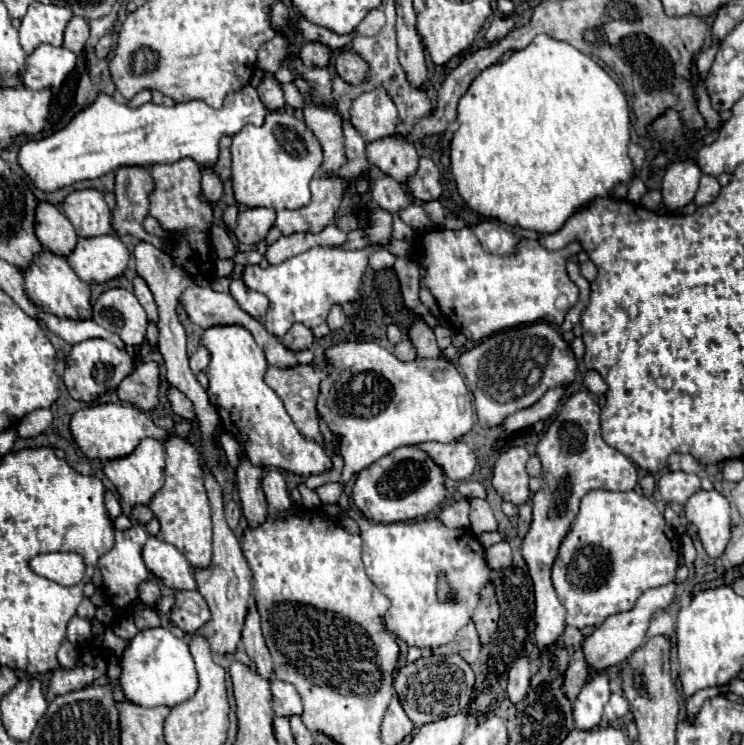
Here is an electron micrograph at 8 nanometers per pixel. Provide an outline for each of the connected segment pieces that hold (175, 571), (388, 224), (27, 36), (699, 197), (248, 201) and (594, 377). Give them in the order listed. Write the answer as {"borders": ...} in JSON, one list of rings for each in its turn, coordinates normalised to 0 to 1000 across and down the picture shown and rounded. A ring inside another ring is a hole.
{"borders":[[[[202,719],[191,738],[196,762],[218,779],[231,792],[263,792],[261,773],[255,768],[255,757],[245,741],[239,741],[231,730]]],[[[516,282],[497,285],[497,306],[492,309],[500,325],[522,330],[527,325],[527,287]]],[[[43,5],[30,24],[27,35],[27,59],[30,64],[43,72],[54,59],[83,62],[86,56],[86,38],[97,24],[94,11],[73,8],[73,5]]],[[[946,234],[946,236],[941,239],[941,252],[938,252],[938,258],[935,258],[933,274],[935,274],[935,277],[954,274],[954,271],[965,263],[965,258],[968,258],[968,247],[965,247],[965,242],[962,242],[960,236]]],[[[366,150],[355,169],[328,169],[312,185],[312,255],[320,274],[336,279],[398,282],[417,274],[414,247],[430,228],[433,199],[422,177],[387,150]]],[[[790,499],[790,502],[785,505],[785,518],[788,518],[796,529],[801,529],[801,532],[812,532],[815,523],[817,523],[815,513],[806,507],[804,499]]]]}

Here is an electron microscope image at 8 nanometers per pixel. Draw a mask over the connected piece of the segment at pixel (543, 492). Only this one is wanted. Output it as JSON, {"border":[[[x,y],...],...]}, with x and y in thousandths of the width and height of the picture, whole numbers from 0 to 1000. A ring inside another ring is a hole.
{"border":[[[793,526],[769,529],[750,558],[737,572],[734,583],[720,599],[720,609],[728,620],[728,655],[718,663],[718,695],[715,706],[702,728],[702,746],[710,757],[710,768],[718,781],[720,800],[720,862],[726,870],[747,862],[758,848],[758,813],[753,811],[745,787],[742,787],[742,757],[747,752],[747,741],[766,714],[777,693],[780,668],[793,658],[820,658],[820,660],[844,660],[858,650],[858,634],[849,617],[836,612],[831,604],[815,599],[806,585],[806,548]]]}

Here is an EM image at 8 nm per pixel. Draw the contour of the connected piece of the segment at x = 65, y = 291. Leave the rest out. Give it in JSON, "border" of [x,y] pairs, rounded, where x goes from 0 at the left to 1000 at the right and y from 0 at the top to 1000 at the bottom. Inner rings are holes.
{"border":[[[56,336],[54,346],[32,365],[32,381],[40,403],[59,419],[67,419],[78,427],[94,430],[121,430],[124,408],[121,408],[121,384],[110,379],[102,365],[94,360],[86,344],[75,344],[65,336]]]}

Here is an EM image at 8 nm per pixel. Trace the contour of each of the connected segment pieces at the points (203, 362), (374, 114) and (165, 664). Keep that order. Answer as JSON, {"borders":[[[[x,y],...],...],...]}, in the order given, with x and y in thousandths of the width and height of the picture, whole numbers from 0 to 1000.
{"borders":[[[[274,464],[263,475],[255,478],[255,494],[258,494],[261,502],[266,502],[269,497],[274,497],[280,489],[282,489],[282,472]]],[[[516,118],[481,129],[470,145],[470,164],[492,193],[530,183],[538,166],[535,148]]],[[[202,843],[185,848],[175,867],[167,872],[161,918],[169,937],[185,948],[234,950],[237,945],[255,940],[266,923],[266,905],[253,864],[223,843]]]]}

